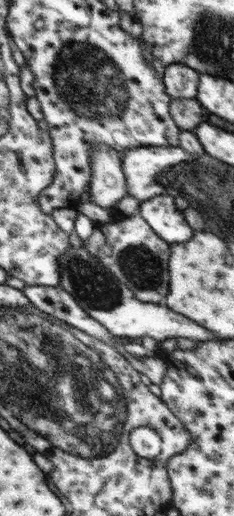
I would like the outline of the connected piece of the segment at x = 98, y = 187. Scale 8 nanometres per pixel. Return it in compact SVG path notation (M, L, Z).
M109 146L93 148L90 158L92 177L89 200L111 209L118 200L128 195L121 163L121 153Z

